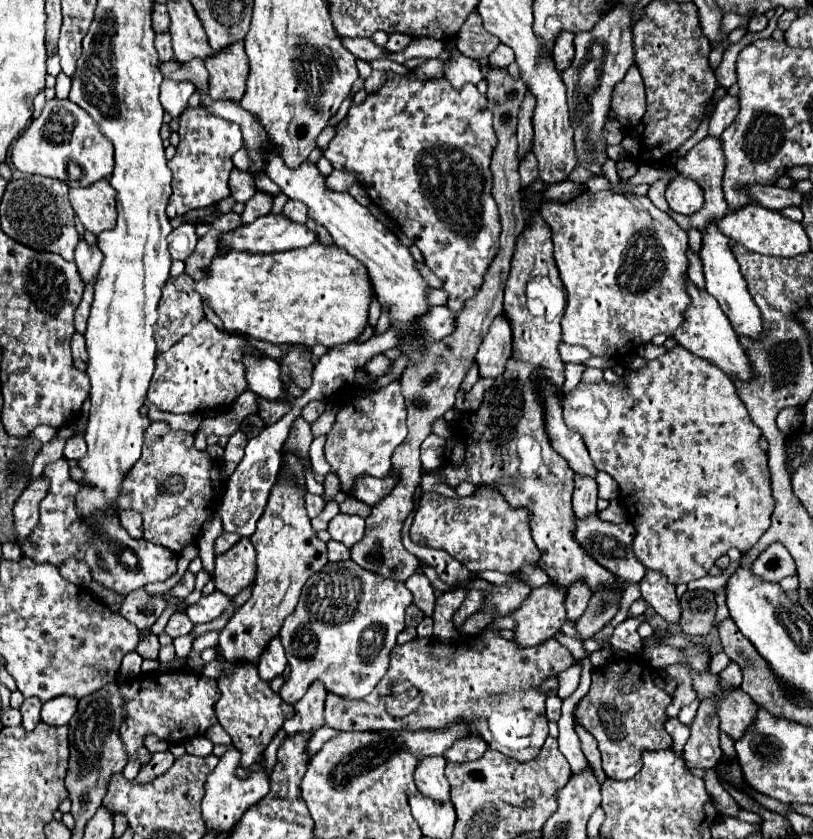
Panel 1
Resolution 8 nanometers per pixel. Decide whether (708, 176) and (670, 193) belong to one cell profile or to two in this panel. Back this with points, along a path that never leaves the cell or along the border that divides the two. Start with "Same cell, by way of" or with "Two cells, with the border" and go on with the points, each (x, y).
Two cells, with the border (672, 212), (691, 215), (699, 212), (704, 206), (704, 192), (703, 188), (700, 187), (700, 183), (680, 175)

